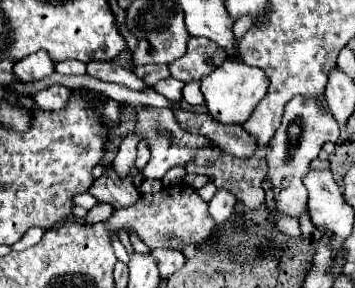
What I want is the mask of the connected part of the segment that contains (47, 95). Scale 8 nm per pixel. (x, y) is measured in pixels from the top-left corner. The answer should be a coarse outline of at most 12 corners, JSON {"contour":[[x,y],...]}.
{"contour":[[53,84],[37,92],[35,102],[45,110],[61,110],[69,88]]}

